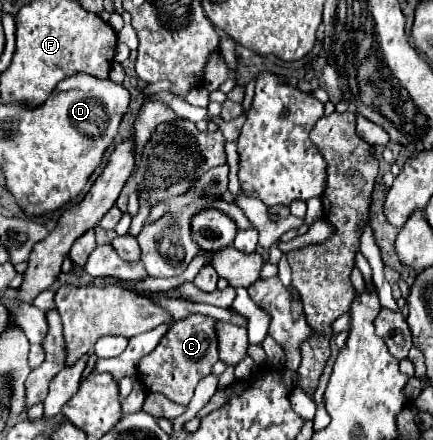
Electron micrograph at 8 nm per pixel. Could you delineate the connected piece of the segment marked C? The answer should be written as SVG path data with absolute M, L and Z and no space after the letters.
M189 315L181 321L175 321L175 325L169 327L159 345L147 357L143 357L143 361L139 363L137 379L145 385L147 391L161 393L181 405L189 405L195 385L205 375L209 375L215 361L219 361L215 319L205 315Z

